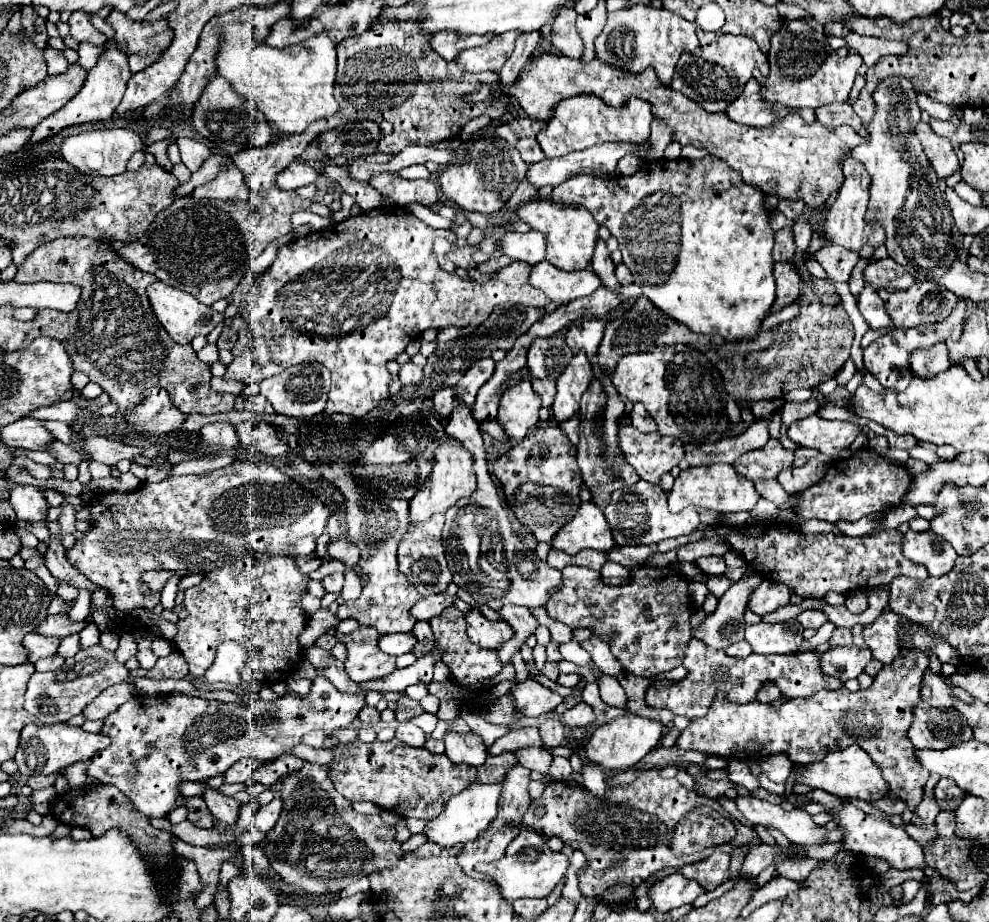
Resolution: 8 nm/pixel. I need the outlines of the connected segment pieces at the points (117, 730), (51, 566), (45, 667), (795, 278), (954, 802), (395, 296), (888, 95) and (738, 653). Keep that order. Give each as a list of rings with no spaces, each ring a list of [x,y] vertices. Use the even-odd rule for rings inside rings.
[[[434,647],[406,669],[396,669],[384,679],[360,683],[360,695],[340,693],[326,677],[318,677],[306,699],[282,695],[274,703],[256,699],[254,703],[238,705],[188,695],[132,697],[104,719],[102,733],[112,739],[112,745],[96,753],[86,767],[86,775],[104,785],[118,787],[146,817],[164,817],[174,809],[180,793],[178,783],[186,779],[206,781],[214,775],[222,775],[244,757],[262,761],[276,759],[282,753],[290,753],[292,747],[314,729],[322,729],[330,735],[356,719],[358,711],[366,705],[364,699],[368,691],[404,691],[414,683],[430,683],[434,665],[440,659],[442,649]]]
[[[44,519],[44,523],[46,523],[46,529],[50,531],[50,541],[48,541],[48,551],[46,551],[48,571],[60,583],[68,583],[76,589],[88,589],[88,591],[100,589],[98,585],[92,585],[92,581],[88,581],[82,573],[78,573],[76,567],[72,567],[72,563],[68,563],[68,559],[64,555],[66,549],[62,547],[62,539],[60,539],[60,523],[48,521],[48,519]]]
[[[54,655],[54,657],[44,657],[44,659],[36,661],[34,667],[36,667],[36,671],[50,671],[50,669],[58,669],[62,663],[64,663],[64,659],[60,655]]]
[[[776,263],[774,277],[776,277],[776,301],[772,305],[772,313],[780,311],[784,305],[794,303],[800,297],[802,289],[802,277],[798,275],[794,263]]]
[[[940,777],[938,785],[936,785],[936,789],[934,789],[934,795],[936,795],[936,801],[938,801],[940,809],[944,809],[944,811],[954,811],[954,809],[960,805],[960,801],[964,799],[966,793],[960,791],[960,787],[958,787],[952,779]]]
[[[382,207],[348,217],[342,223],[334,223],[280,247],[274,263],[258,277],[258,283],[252,289],[254,295],[242,316],[251,332],[240,337],[234,345],[234,361],[228,365],[224,379],[236,379],[250,385],[274,377],[296,363],[316,361],[332,371],[326,413],[362,417],[372,411],[380,399],[388,397],[392,375],[388,373],[386,363],[396,359],[396,355],[402,353],[410,341],[418,339],[422,331],[430,327],[480,325],[502,305],[524,303],[528,307],[544,307],[550,303],[540,289],[534,289],[528,283],[528,269],[532,269],[532,265],[522,261],[512,261],[508,267],[496,271],[486,283],[472,283],[456,273],[442,271],[432,255],[436,237],[456,241],[456,235],[450,229],[432,229],[404,209]]]
[[[886,77],[872,93],[876,113],[866,125],[868,141],[852,149],[852,157],[862,161],[872,177],[868,217],[874,217],[886,229],[888,255],[896,257],[912,277],[932,281],[942,277],[956,251],[952,245],[952,213],[938,189],[938,175],[932,169],[924,147],[914,133],[920,121],[916,91],[906,77]]]
[[[740,641],[740,643],[734,643],[734,645],[730,645],[728,649],[726,649],[726,655],[730,655],[730,657],[748,657],[752,653],[752,647],[746,643],[746,641]]]

